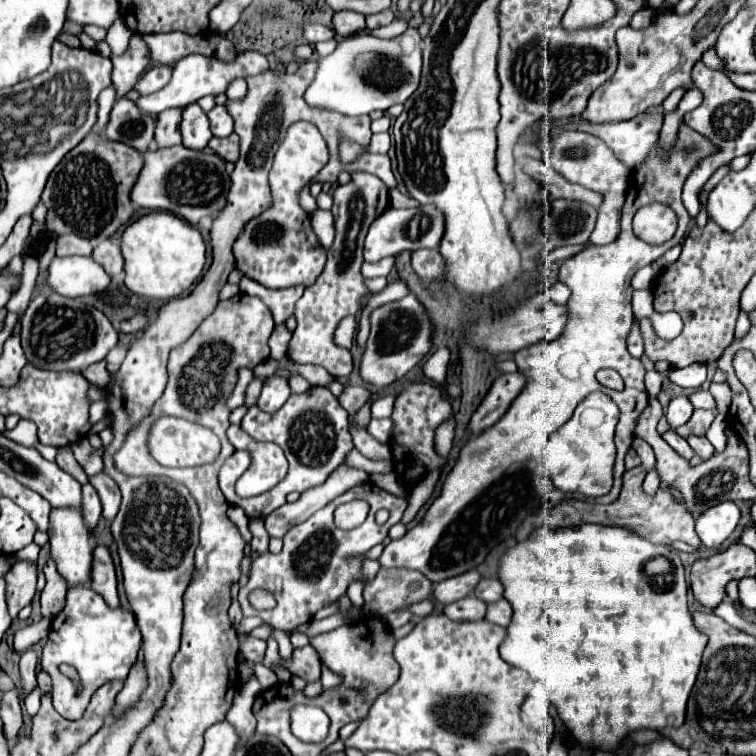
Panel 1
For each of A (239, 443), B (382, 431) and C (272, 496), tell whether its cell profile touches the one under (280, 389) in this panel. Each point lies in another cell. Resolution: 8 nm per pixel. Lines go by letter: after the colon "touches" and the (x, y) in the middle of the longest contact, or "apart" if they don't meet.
A: apart
B: apart
C: touches (271, 413)

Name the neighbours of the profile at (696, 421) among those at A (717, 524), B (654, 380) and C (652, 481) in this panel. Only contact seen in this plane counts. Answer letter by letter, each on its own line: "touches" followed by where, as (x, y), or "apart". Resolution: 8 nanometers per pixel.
A: apart
B: apart
C: apart

